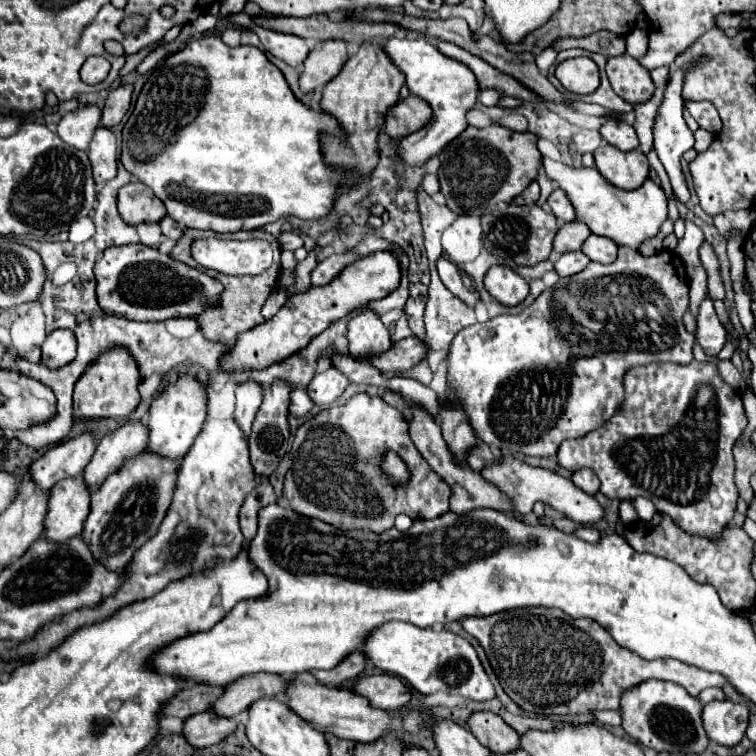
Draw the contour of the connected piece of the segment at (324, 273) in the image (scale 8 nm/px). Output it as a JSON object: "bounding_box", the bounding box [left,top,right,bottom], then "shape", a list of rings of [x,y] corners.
{"bounding_box":[311,254,357,286],"shape":[[[333,254],[333,256],[329,256],[329,258],[325,258],[325,260],[321,260],[317,266],[315,266],[315,270],[311,272],[311,284],[313,286],[323,286],[323,284],[327,284],[331,278],[335,278],[347,264],[351,264],[353,260],[357,260],[357,256],[353,256],[353,254]]]}

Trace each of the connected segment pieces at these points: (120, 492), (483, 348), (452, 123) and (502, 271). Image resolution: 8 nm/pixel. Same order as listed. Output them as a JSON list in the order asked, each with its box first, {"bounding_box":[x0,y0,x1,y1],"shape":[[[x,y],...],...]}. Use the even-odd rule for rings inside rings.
[{"bounding_box":[81,448,181,570],"shape":[[[145,448],[137,456],[125,460],[123,466],[107,476],[107,480],[91,494],[91,512],[81,536],[103,566],[123,570],[133,554],[155,536],[171,504],[179,466],[181,460],[167,460]]]},{"bounding_box":[439,246,695,456],"shape":[[[621,246],[613,264],[591,262],[583,272],[561,278],[551,290],[537,296],[523,314],[497,316],[485,324],[459,330],[449,346],[447,388],[439,398],[439,406],[463,410],[475,436],[487,446],[507,448],[525,456],[557,456],[563,440],[585,436],[617,412],[625,398],[623,376],[629,368],[653,362],[689,364],[693,360],[695,340],[683,326],[689,284],[679,272],[683,272],[681,260],[672,258],[666,250],[643,256],[637,250]],[[563,378],[569,384],[569,392],[559,412],[557,384],[563,382]]]},{"bounding_box":[385,37,479,166],"shape":[[[427,37],[420,38],[389,38],[385,42],[385,52],[389,58],[399,66],[399,70],[407,76],[407,86],[411,94],[423,98],[431,110],[433,118],[419,131],[407,136],[399,144],[399,156],[403,162],[415,166],[423,164],[431,156],[435,156],[441,148],[445,148],[451,140],[455,140],[467,128],[467,112],[475,106],[479,96],[479,82],[475,74],[455,58],[449,58],[439,52],[435,44],[431,44]]]},{"bounding_box":[485,266,529,306],"shape":[[[493,266],[485,274],[485,290],[503,306],[517,306],[529,294],[529,284],[507,266]]]}]

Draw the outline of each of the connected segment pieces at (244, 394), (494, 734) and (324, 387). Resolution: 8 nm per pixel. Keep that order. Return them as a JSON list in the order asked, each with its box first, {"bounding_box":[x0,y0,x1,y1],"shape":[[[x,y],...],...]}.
[{"bounding_box":[235,380,263,438],"shape":[[[247,380],[243,384],[237,386],[235,390],[237,394],[237,408],[235,408],[235,420],[237,424],[243,428],[245,432],[245,438],[249,436],[251,432],[251,422],[261,406],[261,398],[263,398],[263,388],[261,384],[253,382],[253,380]]]},{"bounding_box":[467,712,521,754],"shape":[[[475,712],[467,724],[475,738],[479,738],[481,744],[487,746],[493,754],[507,754],[519,748],[521,736],[493,712]]]},{"bounding_box":[307,366,349,406],"shape":[[[331,366],[327,372],[313,376],[313,380],[307,386],[307,394],[315,404],[329,406],[343,394],[347,384],[349,380],[337,368]]]}]

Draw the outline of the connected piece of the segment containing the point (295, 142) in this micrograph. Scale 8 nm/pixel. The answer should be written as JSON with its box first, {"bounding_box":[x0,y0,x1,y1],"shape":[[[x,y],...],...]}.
{"bounding_box":[121,36,353,232],"shape":[[[203,36],[203,38],[191,38],[187,40],[185,48],[171,54],[157,70],[151,72],[147,78],[137,104],[131,112],[131,118],[127,120],[123,128],[123,152],[121,152],[121,162],[125,170],[133,176],[139,178],[145,186],[149,186],[155,196],[165,204],[167,216],[177,220],[179,224],[183,222],[187,228],[197,228],[197,230],[213,230],[213,232],[237,232],[237,230],[257,230],[263,228],[265,224],[271,224],[279,218],[299,218],[299,220],[321,220],[325,218],[337,200],[337,194],[347,192],[347,184],[353,178],[353,172],[347,168],[335,168],[327,164],[323,156],[323,142],[321,136],[331,134],[335,138],[343,138],[343,128],[337,122],[335,116],[329,116],[321,108],[313,110],[307,104],[303,104],[295,94],[291,92],[287,80],[275,68],[273,62],[267,60],[267,56],[255,48],[255,46],[237,46],[231,48],[227,46],[219,36]]]}

